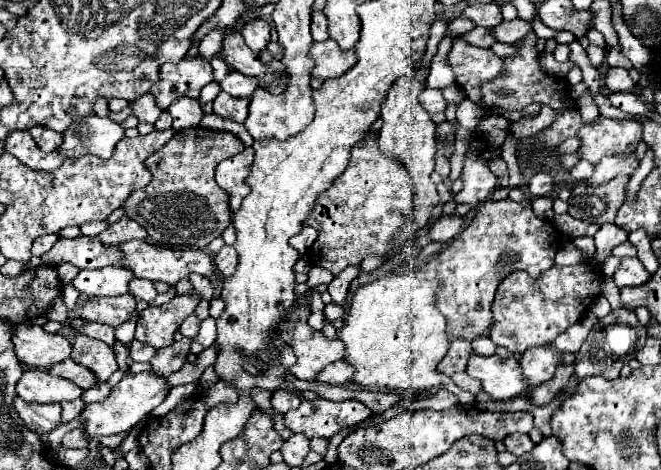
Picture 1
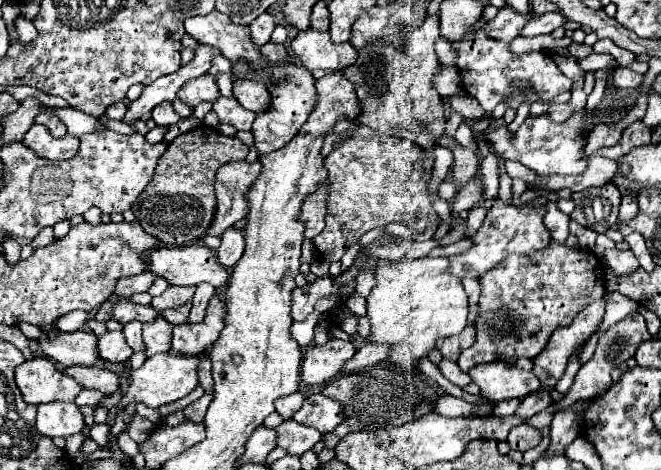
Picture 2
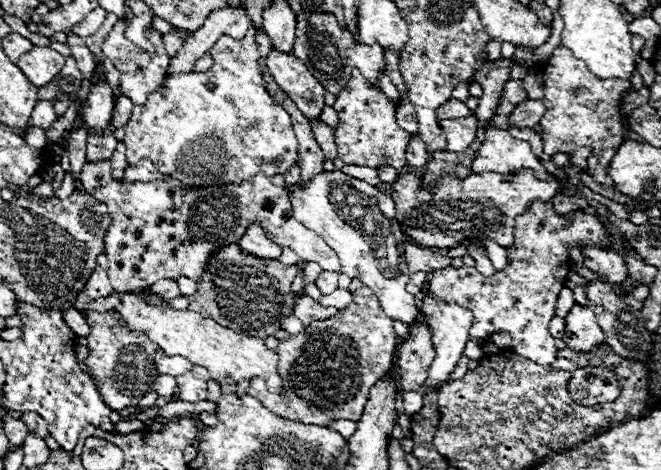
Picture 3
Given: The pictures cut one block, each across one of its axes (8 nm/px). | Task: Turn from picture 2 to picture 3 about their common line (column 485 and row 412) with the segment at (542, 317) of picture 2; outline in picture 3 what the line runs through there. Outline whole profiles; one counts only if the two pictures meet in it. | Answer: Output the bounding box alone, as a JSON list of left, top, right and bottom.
[248,286,398,426]

